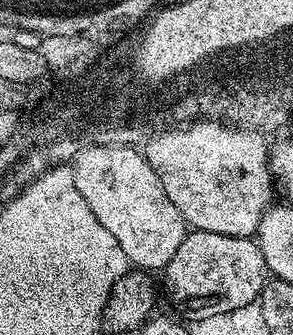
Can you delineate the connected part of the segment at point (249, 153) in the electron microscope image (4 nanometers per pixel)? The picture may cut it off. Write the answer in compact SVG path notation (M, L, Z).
M199 119L188 126L170 128L153 137L143 155L155 170L167 198L175 202L175 210L190 229L214 231L215 234L256 237L259 222L274 203L275 179L270 172L270 149L265 148L266 137L242 127L230 127L220 120Z

